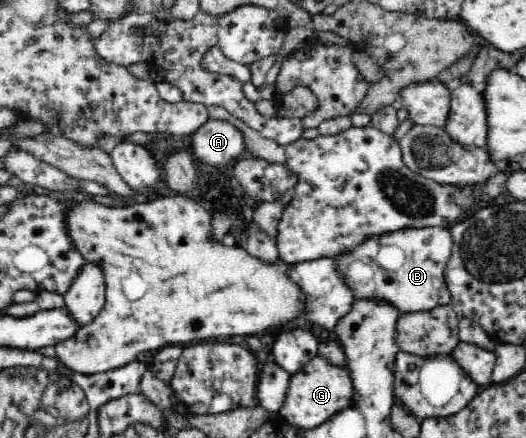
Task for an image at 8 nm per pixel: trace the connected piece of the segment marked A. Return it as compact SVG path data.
M208 119L192 136L192 147L197 162L226 165L238 159L245 149L242 132L225 119Z

